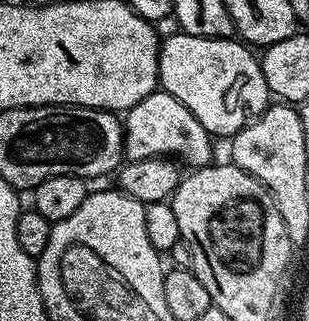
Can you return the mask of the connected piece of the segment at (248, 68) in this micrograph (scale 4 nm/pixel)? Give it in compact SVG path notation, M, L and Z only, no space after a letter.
M173 32L161 39L158 48L158 84L161 89L176 96L202 127L212 136L218 134L223 140L239 134L245 126L258 118L271 105L272 95L264 80L262 63L259 55L247 43L234 38L205 38L181 32Z

